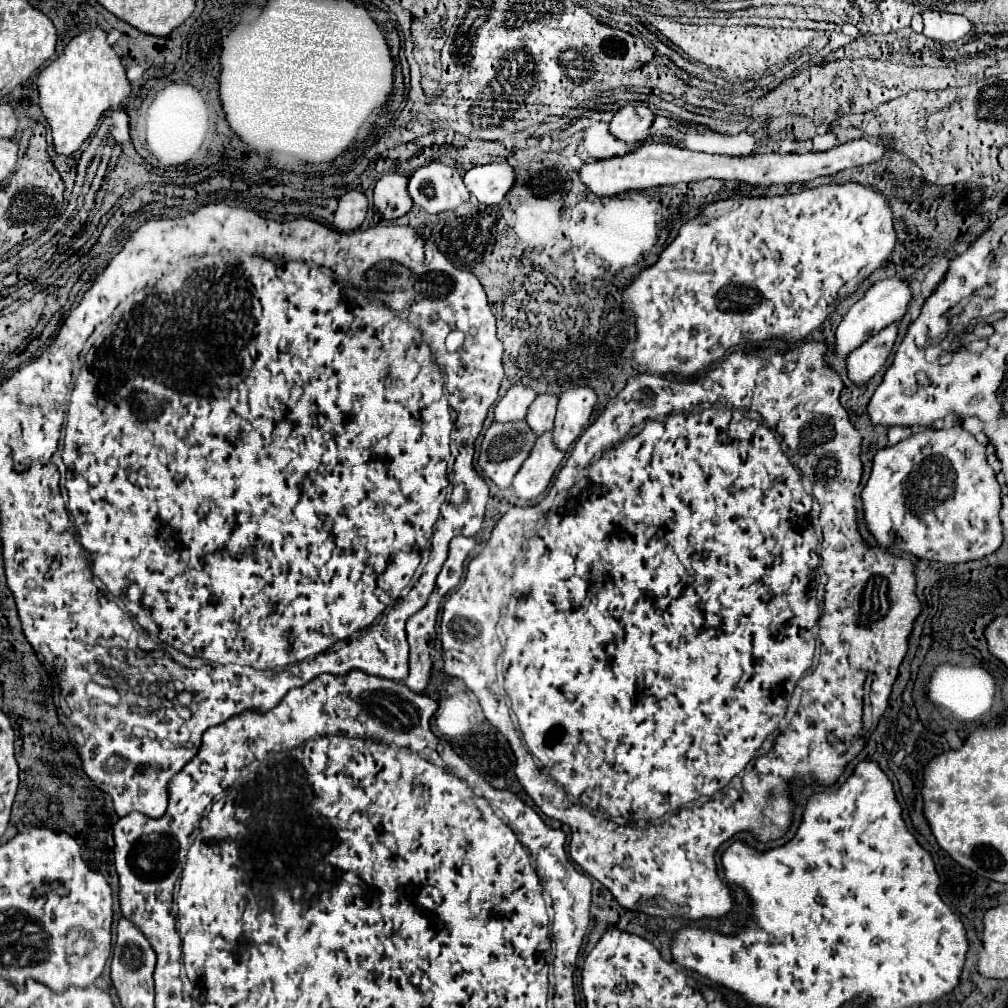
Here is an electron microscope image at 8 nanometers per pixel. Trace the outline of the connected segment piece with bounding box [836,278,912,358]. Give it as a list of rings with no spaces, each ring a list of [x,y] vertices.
[[[888,278],[888,280],[876,282],[872,288],[868,288],[868,292],[848,310],[848,314],[844,316],[844,320],[840,322],[840,326],[836,330],[836,354],[846,358],[866,338],[874,336],[888,324],[898,322],[904,316],[910,298],[912,298],[912,290],[910,290],[908,282],[900,280],[900,278]]]

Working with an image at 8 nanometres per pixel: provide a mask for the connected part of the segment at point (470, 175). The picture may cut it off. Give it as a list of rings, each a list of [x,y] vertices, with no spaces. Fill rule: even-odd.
[[[492,162],[486,166],[474,166],[464,174],[468,190],[488,206],[504,200],[506,192],[514,184],[514,168],[506,162]]]

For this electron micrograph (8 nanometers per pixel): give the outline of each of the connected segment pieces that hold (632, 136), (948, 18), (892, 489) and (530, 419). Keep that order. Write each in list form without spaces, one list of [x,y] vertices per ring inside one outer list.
[[[626,104],[614,114],[610,122],[610,132],[624,142],[640,144],[648,140],[652,120],[654,120],[654,114],[650,108],[642,104]]]
[[[926,10],[926,12],[922,12],[922,18],[924,18],[922,34],[932,40],[938,40],[938,42],[956,42],[972,30],[970,20],[962,18],[958,14]]]
[[[962,424],[952,428],[924,428],[910,438],[878,450],[874,456],[872,474],[862,490],[864,520],[878,542],[892,542],[892,532],[898,536],[898,548],[918,558],[936,560],[942,564],[960,564],[980,560],[996,552],[1002,544],[1002,524],[998,518],[1002,492],[994,470],[986,462],[986,444],[978,442]]]
[[[538,394],[536,400],[530,404],[528,414],[526,414],[526,422],[530,424],[530,428],[538,436],[544,434],[546,430],[552,430],[556,402],[558,402],[558,396],[554,396],[554,394]]]

